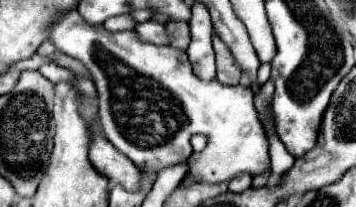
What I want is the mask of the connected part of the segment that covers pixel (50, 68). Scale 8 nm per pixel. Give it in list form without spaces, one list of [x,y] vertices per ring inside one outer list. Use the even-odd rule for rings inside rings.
[[[44,63],[40,69],[38,69],[48,81],[52,83],[58,83],[58,81],[68,81],[70,85],[76,85],[74,83],[74,77],[72,77],[72,71],[56,65],[56,63]]]

